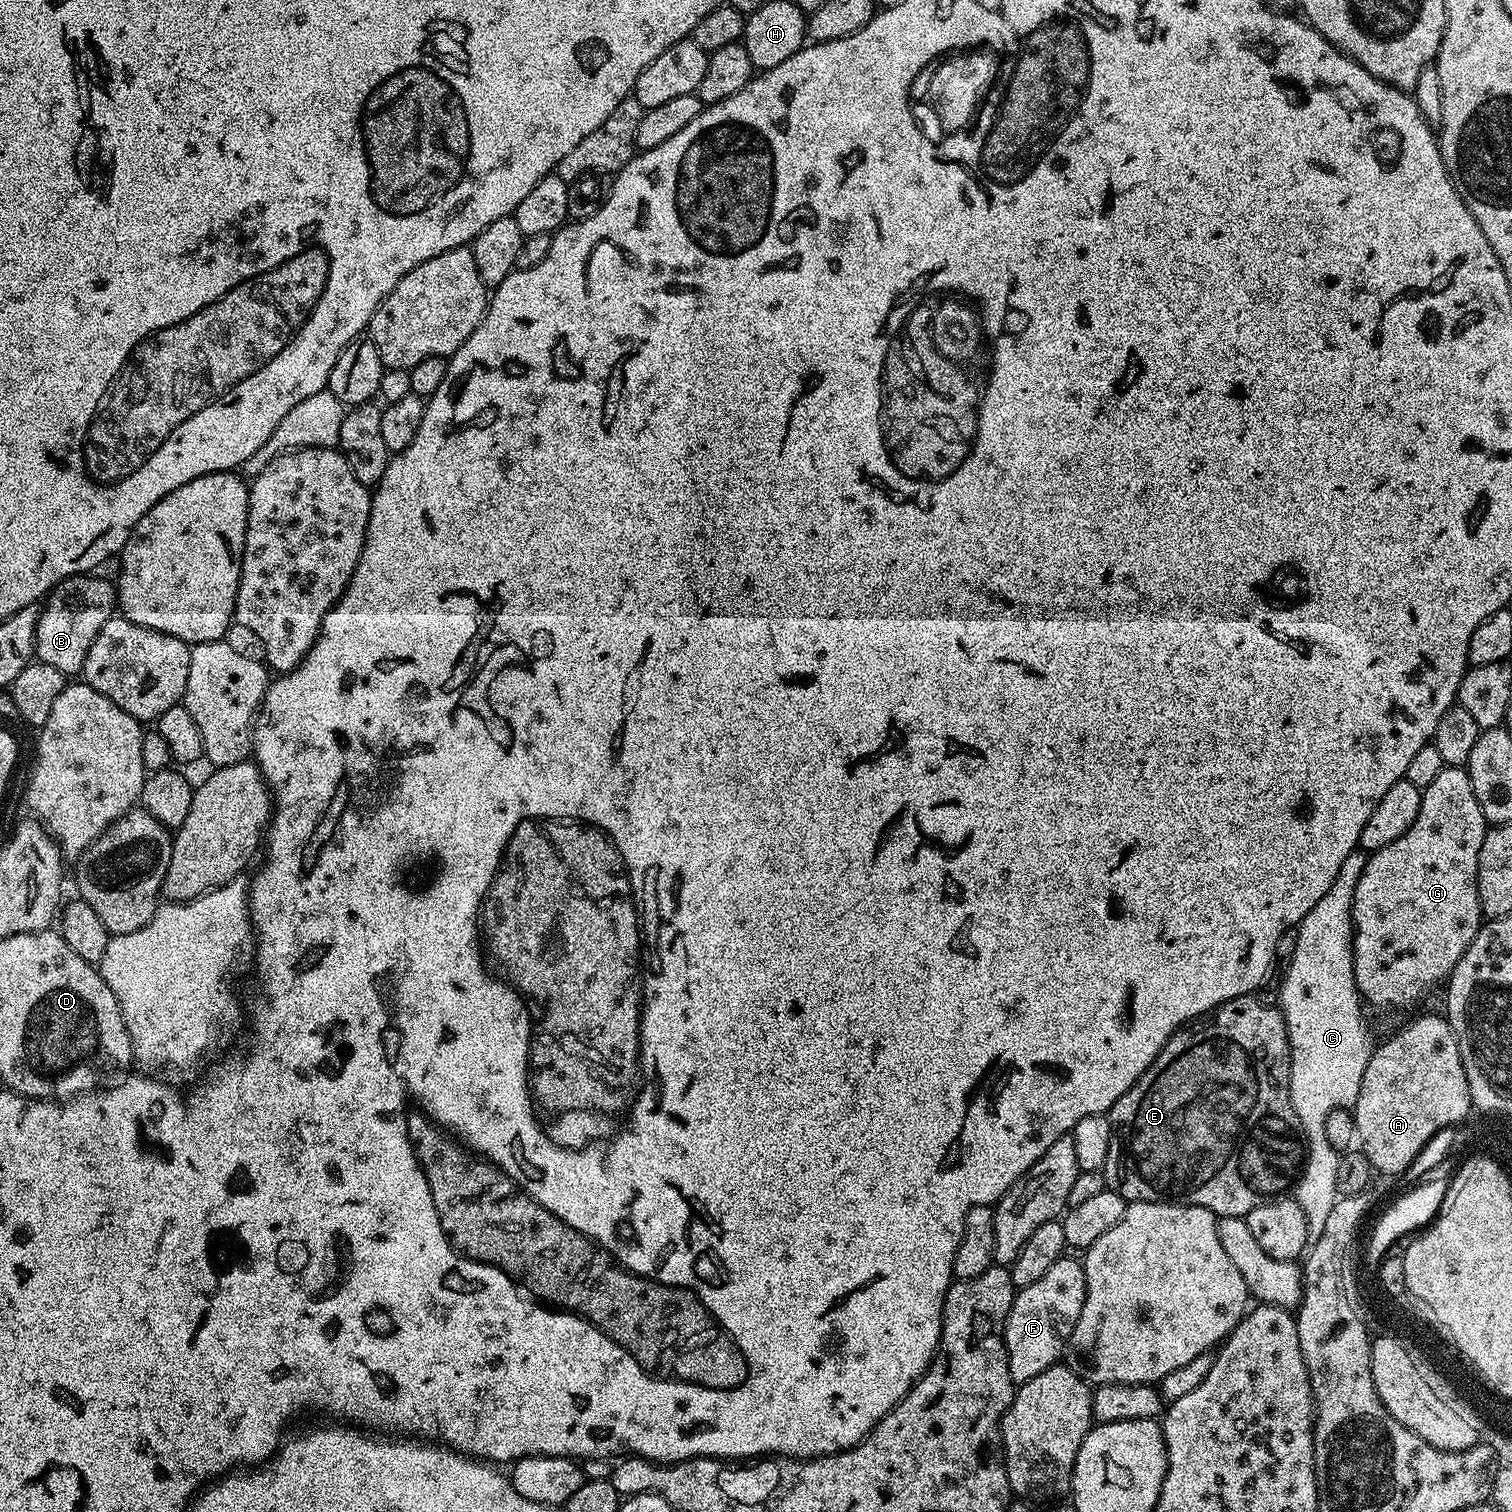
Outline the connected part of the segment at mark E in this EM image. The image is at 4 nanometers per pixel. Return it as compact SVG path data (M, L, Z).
M1249 994L1239 996L1225 1004L1219 1004L1211 1012L1193 1020L1190 1024L1185 1024L1169 1038L1166 1046L1156 1057L1154 1062L1114 1102L1114 1106L1106 1114L1111 1120L1114 1129L1115 1139L1124 1147L1126 1155L1132 1159L1132 1164L1124 1168L1124 1181L1118 1185L1118 1191L1125 1201L1145 1200L1146 1202L1171 1202L1173 1204L1193 1204L1202 1206L1210 1210L1217 1218L1221 1216L1243 1216L1247 1217L1250 1210L1254 1210L1258 1205L1265 1203L1273 1194L1284 1194L1288 1188L1288 1180L1295 1181L1298 1173L1303 1169L1306 1159L1306 1144L1302 1139L1302 1129L1300 1119L1296 1116L1296 1111L1292 1105L1292 1099L1288 1093L1288 1071L1292 1069L1292 1051L1288 1041L1288 1027L1284 1021L1284 1014L1279 1007L1263 1004L1259 1000L1259 995Z

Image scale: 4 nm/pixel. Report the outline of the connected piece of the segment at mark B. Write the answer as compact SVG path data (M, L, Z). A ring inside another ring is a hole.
M81 574L67 576L56 588L48 593L40 608L40 617L36 623L36 654L35 659L46 666L54 666L54 670L64 673L65 677L72 678L75 674L83 673L86 654L98 638L102 626L111 620L118 608L118 592L108 580L96 576L100 574Z

